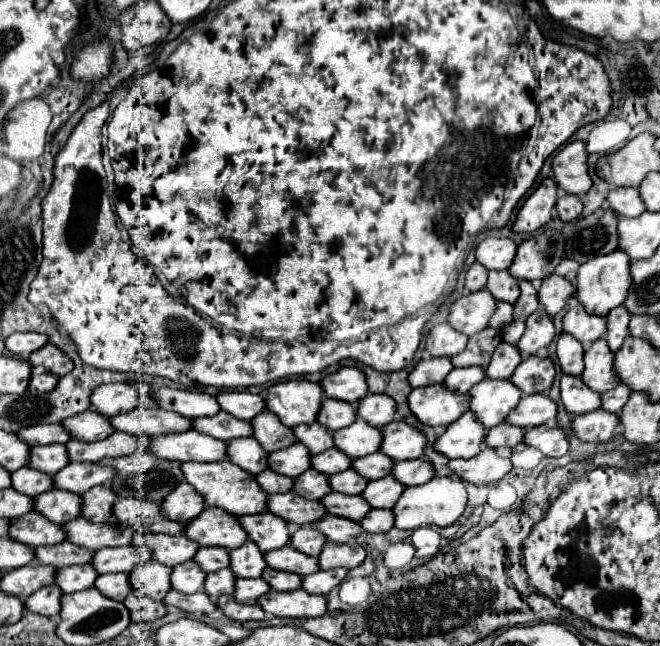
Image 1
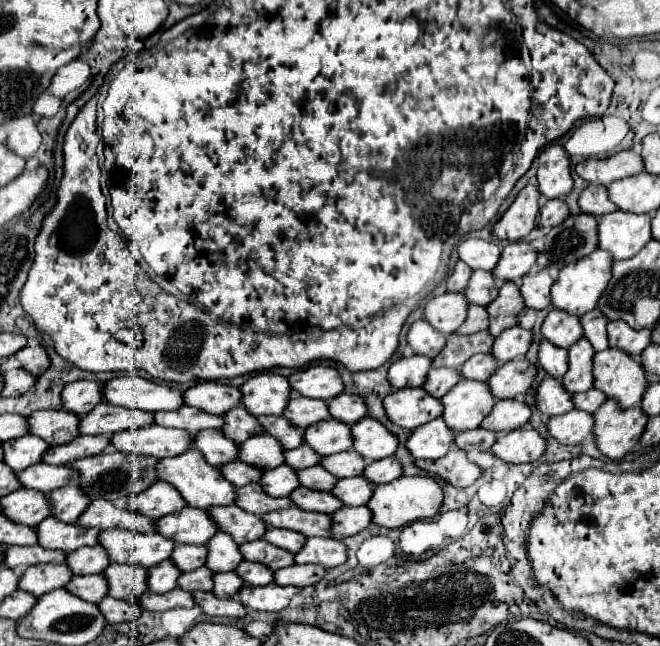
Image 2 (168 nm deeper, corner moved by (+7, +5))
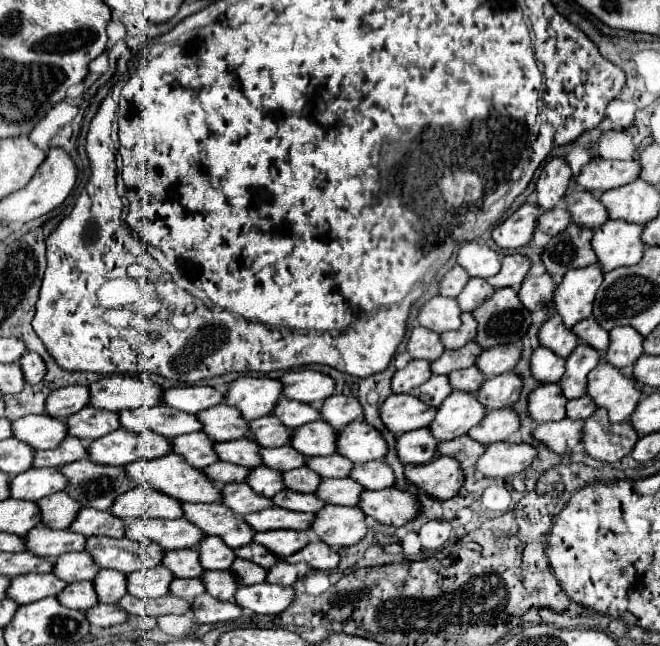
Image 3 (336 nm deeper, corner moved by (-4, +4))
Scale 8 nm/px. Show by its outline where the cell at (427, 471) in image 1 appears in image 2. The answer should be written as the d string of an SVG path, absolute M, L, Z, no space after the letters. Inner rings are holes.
M388 457L388 459L380 459L376 463L368 463L364 467L364 475L362 477L368 479L370 483L374 483L374 485L380 485L380 483L394 481L400 475L402 475L400 463L394 457Z

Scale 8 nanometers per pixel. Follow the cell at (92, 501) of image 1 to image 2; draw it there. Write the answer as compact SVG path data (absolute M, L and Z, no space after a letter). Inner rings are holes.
M76 483L48 493L46 499L52 505L52 517L60 519L62 523L74 523L88 507L88 497Z

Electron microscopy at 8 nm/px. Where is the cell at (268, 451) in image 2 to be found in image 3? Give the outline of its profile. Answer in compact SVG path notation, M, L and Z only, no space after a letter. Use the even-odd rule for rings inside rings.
M251 438L215 444L215 452L219 454L219 460L233 462L233 464L239 464L239 466L245 466L245 468L251 468L251 470L263 466L259 450L261 450L259 444Z

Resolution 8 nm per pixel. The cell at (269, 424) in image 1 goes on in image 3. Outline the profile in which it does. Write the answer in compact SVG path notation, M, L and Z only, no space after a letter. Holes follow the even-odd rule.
M217 404L215 408L207 408L207 412L199 412L197 418L205 424L207 436L215 442L229 442L229 440L239 440L249 434L249 424L237 412L237 408L229 404Z

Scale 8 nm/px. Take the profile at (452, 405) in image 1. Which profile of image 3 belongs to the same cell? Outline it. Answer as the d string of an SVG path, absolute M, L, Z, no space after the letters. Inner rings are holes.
M391 394L381 408L381 420L395 434L425 428L435 418L437 408L425 404L413 394Z

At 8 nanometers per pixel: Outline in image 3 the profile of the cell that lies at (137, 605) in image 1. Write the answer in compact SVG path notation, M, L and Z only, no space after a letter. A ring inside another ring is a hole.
M97 604L93 608L87 610L87 620L91 620L91 626L97 626L97 628L109 628L109 626L117 626L117 624L123 624L127 622L129 614L119 608L117 604Z

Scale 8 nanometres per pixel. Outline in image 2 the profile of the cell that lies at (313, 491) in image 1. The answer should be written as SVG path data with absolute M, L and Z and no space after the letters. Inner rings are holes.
M280 465L272 471L264 471L264 475L260 477L260 485L264 487L264 493L272 497L288 497L300 483L292 467Z

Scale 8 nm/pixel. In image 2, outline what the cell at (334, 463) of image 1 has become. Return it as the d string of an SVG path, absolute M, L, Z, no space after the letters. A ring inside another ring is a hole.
M300 445L300 447L292 449L292 451L286 451L284 459L286 459L286 463L288 463L292 469L304 469L304 467L314 467L314 465L318 465L322 457L320 457L318 453L314 453L308 445Z

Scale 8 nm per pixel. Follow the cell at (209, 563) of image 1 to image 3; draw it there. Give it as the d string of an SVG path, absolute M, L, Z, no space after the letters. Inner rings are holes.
M195 548L167 550L163 556L163 566L167 566L175 578L199 578L203 574L199 552Z

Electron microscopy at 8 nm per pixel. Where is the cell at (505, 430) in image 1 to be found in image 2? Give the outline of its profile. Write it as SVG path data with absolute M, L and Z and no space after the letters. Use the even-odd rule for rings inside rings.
M472 429L472 431L464 431L464 433L456 433L456 447L462 451L490 451L492 443L496 441L496 435L492 431L486 429Z

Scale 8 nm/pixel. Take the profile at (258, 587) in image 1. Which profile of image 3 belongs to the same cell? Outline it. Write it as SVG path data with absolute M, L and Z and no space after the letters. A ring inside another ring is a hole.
M207 570L201 576L203 584L207 584L207 592L211 596L215 596L217 600L233 600L239 584L235 580L235 576L229 570Z

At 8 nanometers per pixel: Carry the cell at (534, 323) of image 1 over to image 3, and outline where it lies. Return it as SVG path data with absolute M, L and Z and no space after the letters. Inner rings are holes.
M499 344L495 348L489 348L479 356L477 366L487 376L499 376L503 372L511 372L517 362L521 360L521 348L515 344Z

